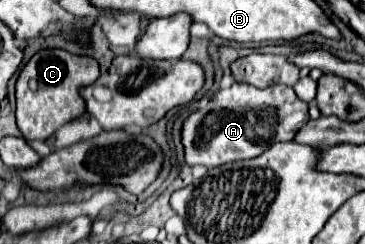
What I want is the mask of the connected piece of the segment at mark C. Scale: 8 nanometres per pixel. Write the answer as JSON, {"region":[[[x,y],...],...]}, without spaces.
{"region":[[[43,48],[23,66],[17,84],[17,126],[25,140],[45,140],[57,128],[85,112],[79,88],[99,78],[99,62],[87,54],[71,54],[61,48]]]}

